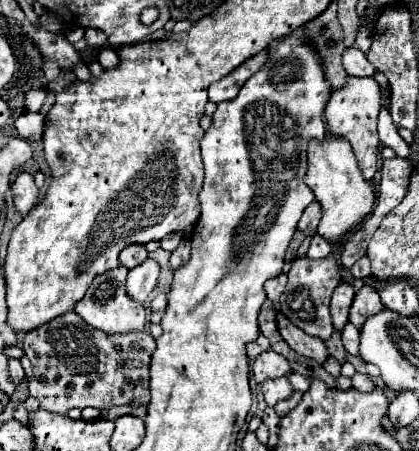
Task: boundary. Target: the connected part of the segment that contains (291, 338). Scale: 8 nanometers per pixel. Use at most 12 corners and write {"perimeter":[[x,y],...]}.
{"perimeter":[[276,313],[278,331],[296,353],[318,363],[326,359],[322,339]]}

